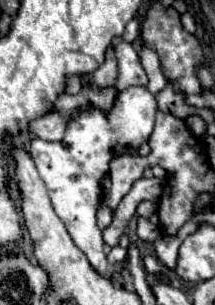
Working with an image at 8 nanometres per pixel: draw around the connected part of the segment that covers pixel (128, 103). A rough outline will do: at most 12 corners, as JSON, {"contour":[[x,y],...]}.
{"contour":[[129,87],[83,109],[61,143],[31,141],[57,217],[107,273],[95,223],[113,155],[153,131],[157,101]]}

